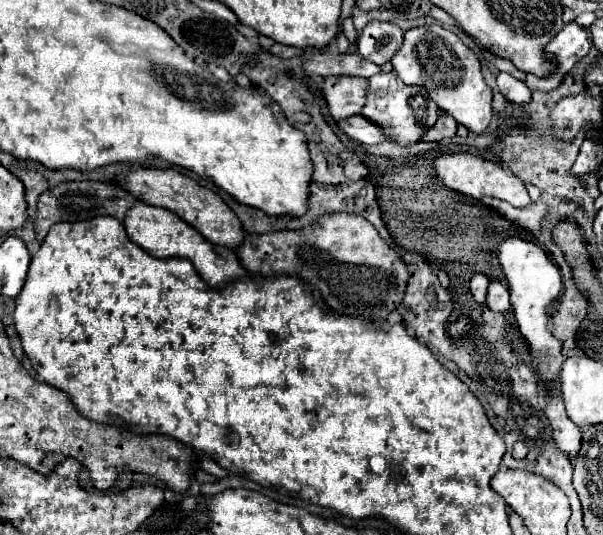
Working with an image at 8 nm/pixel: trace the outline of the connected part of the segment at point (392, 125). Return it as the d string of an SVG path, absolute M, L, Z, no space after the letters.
M395 71L391 73L377 73L373 77L369 77L369 95L367 95L367 103L361 111L361 115L365 115L367 119L371 119L377 125L383 125L391 135L395 135L395 139L403 145L417 141L423 131L427 127L431 127L437 121L437 105L435 101L427 95L427 91L423 87L417 85L405 85L399 75L395 75Z

